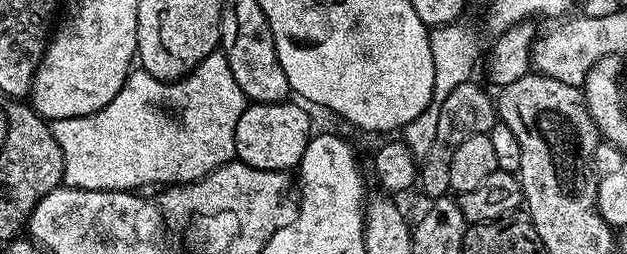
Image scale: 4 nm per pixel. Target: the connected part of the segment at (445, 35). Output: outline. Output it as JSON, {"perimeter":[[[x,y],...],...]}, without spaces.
{"perimeter":[[[465,22],[444,24],[441,28],[432,29],[429,33],[429,41],[431,42],[431,62],[435,62],[433,100],[427,106],[427,110],[423,110],[423,114],[419,114],[419,118],[412,120],[403,129],[403,142],[417,158],[425,156],[433,143],[435,129],[439,123],[439,110],[443,101],[446,100],[447,94],[451,94],[451,90],[455,90],[455,86],[470,80],[474,75],[473,67],[476,66],[477,59],[481,60],[483,56],[481,44],[477,41],[476,34],[465,25]]]}

